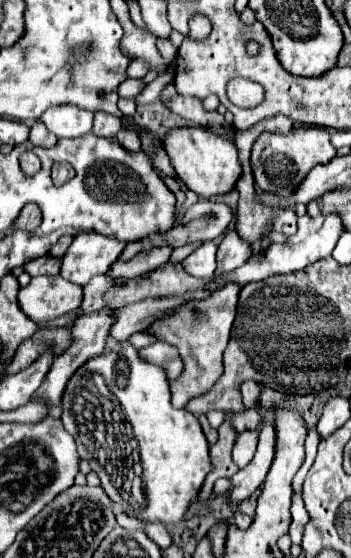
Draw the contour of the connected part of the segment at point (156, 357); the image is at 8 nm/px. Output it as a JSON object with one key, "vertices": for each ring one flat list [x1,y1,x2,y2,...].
{"vertices":[[156,341,148,347,142,347,138,353,146,363,162,367,164,373,168,375,168,379,176,379,182,373,182,359,180,359,176,347,164,343,164,341]]}

